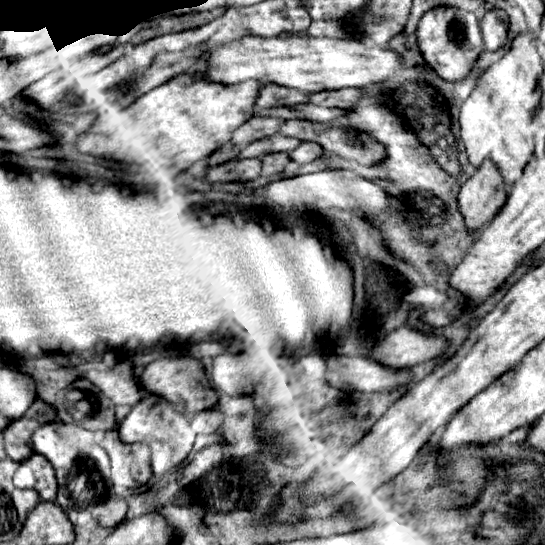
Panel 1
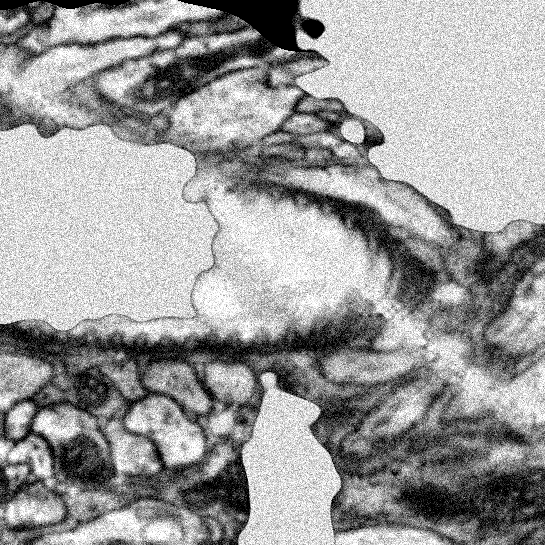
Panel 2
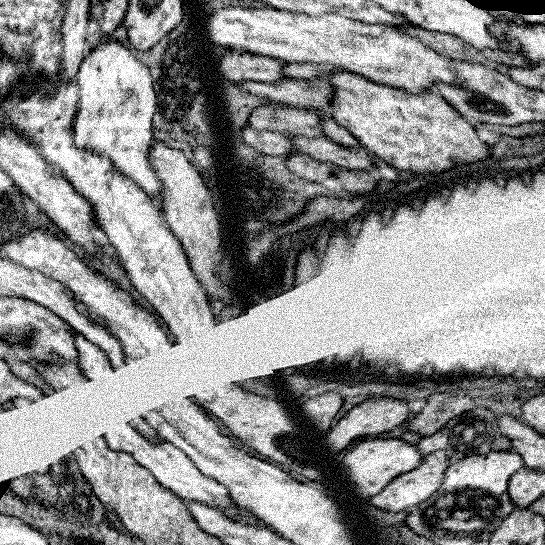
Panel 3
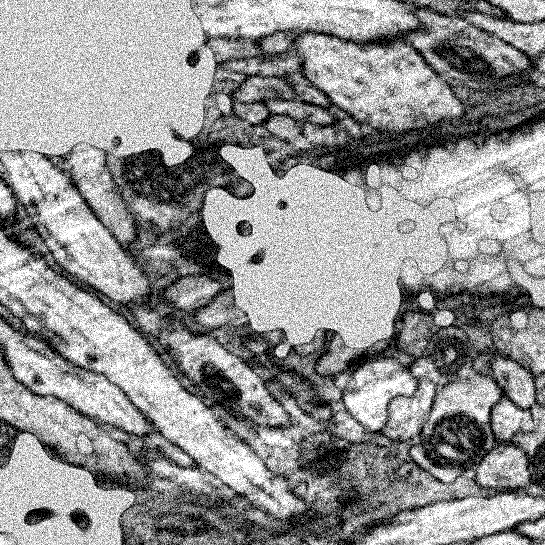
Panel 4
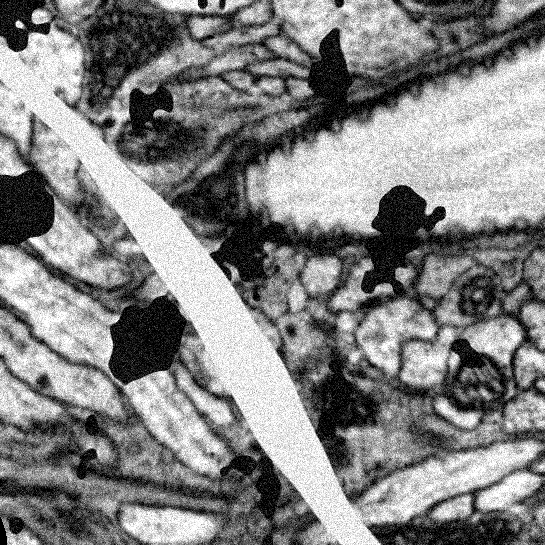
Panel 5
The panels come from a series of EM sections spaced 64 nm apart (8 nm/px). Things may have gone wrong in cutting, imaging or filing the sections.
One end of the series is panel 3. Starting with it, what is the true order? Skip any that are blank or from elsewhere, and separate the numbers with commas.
3, 4, 5, 1, 2

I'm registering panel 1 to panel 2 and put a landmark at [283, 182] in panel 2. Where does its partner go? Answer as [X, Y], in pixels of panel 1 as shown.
[241, 200]

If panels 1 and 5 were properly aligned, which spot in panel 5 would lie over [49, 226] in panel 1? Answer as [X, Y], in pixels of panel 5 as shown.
[469, 115]

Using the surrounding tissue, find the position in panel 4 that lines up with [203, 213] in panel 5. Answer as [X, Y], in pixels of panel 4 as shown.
[177, 257]

